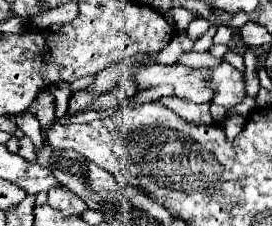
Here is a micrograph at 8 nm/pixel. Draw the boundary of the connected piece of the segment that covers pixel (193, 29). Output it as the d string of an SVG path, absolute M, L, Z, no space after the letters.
M198 17L198 19L195 19L186 27L186 33L188 33L190 39L196 41L196 39L200 39L200 35L202 35L204 31L207 31L210 26L208 21Z

